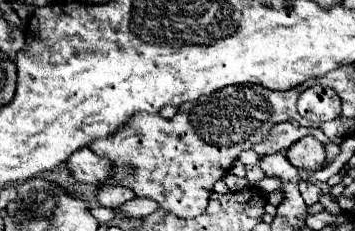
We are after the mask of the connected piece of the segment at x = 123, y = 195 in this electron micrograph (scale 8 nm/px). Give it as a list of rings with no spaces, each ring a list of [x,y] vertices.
[[[103,185],[99,189],[99,195],[97,197],[99,197],[99,203],[103,207],[115,209],[115,207],[127,203],[129,199],[133,199],[135,193],[129,187],[123,187],[123,185]]]

